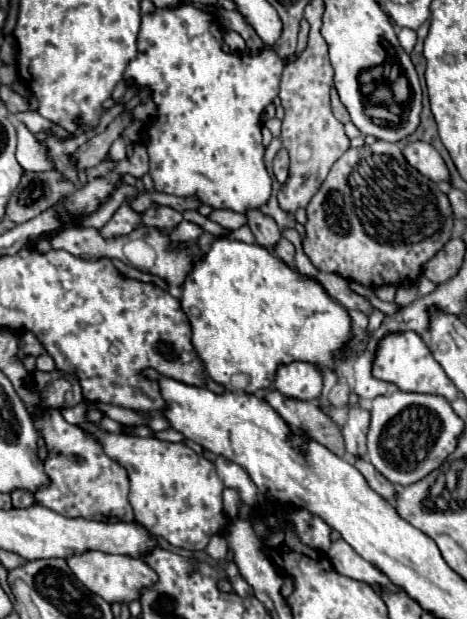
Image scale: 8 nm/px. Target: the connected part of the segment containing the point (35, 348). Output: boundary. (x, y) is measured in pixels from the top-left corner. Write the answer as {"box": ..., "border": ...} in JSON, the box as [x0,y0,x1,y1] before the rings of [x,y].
{"box":[20,331,44,357],"border":[[[24,331],[24,333],[20,335],[20,351],[22,351],[24,355],[34,355],[34,357],[38,357],[38,355],[44,353],[44,347],[42,347],[40,341],[34,337],[34,333]]]}

